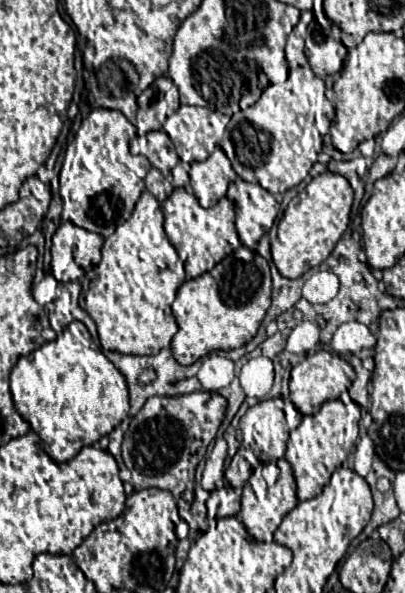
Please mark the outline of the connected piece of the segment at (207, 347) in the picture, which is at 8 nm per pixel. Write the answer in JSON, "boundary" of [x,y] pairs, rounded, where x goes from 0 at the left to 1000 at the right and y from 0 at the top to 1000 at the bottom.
{"boundary":[[[600,417],[595,437],[565,430],[496,467],[462,470],[437,491],[422,521],[442,558],[422,575],[422,589],[442,616],[477,616],[521,592],[590,589],[630,568],[669,514],[669,464],[664,444],[644,430],[610,427]]]}

